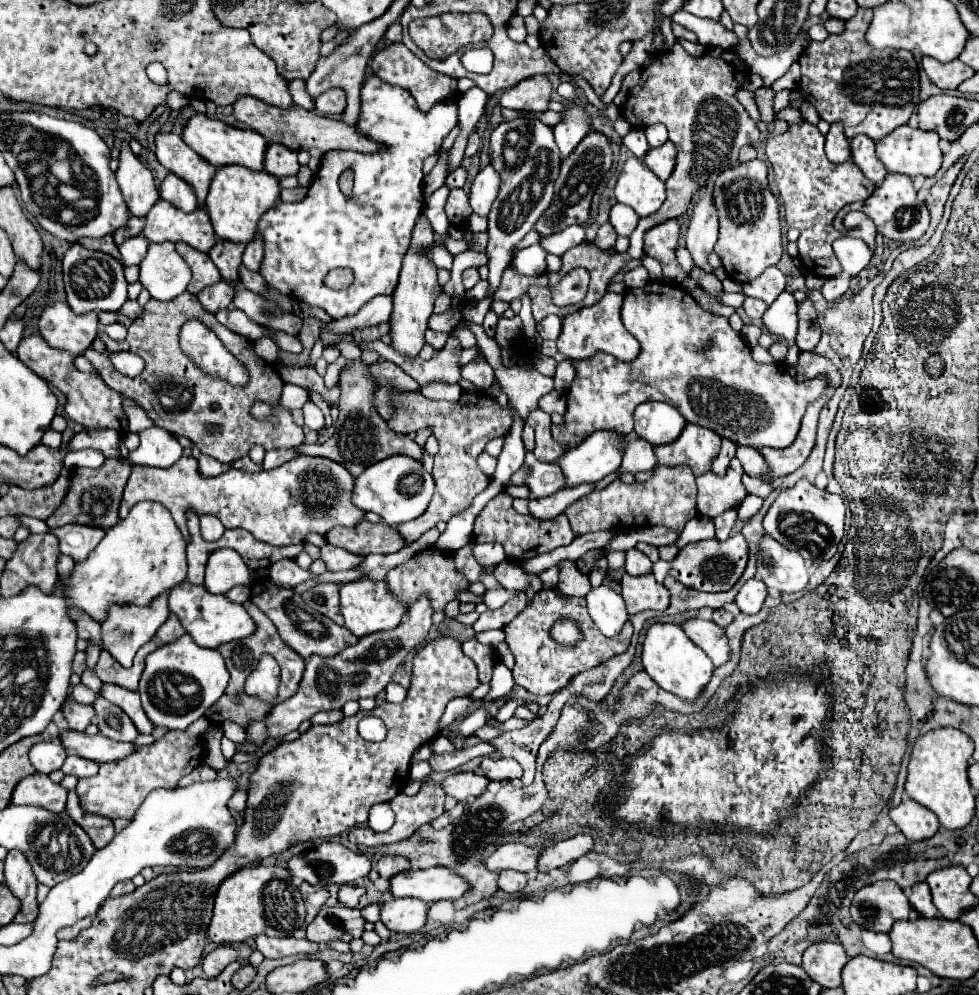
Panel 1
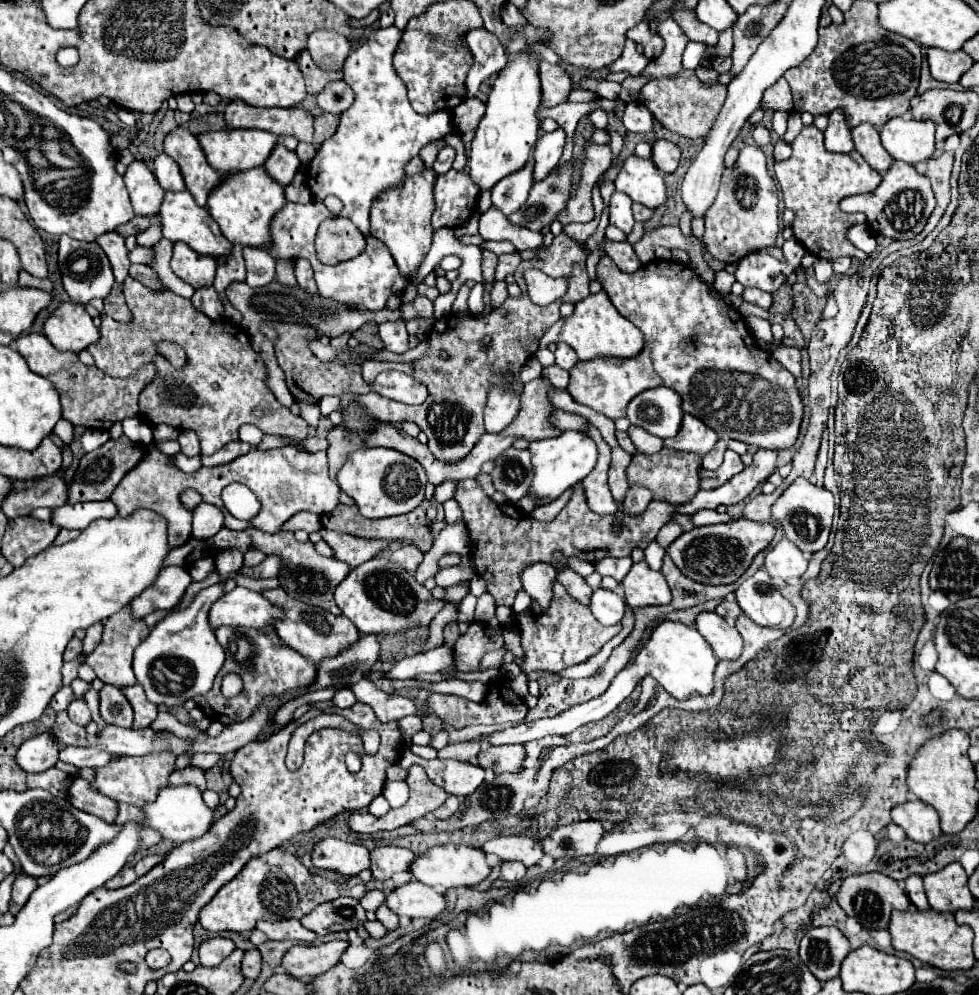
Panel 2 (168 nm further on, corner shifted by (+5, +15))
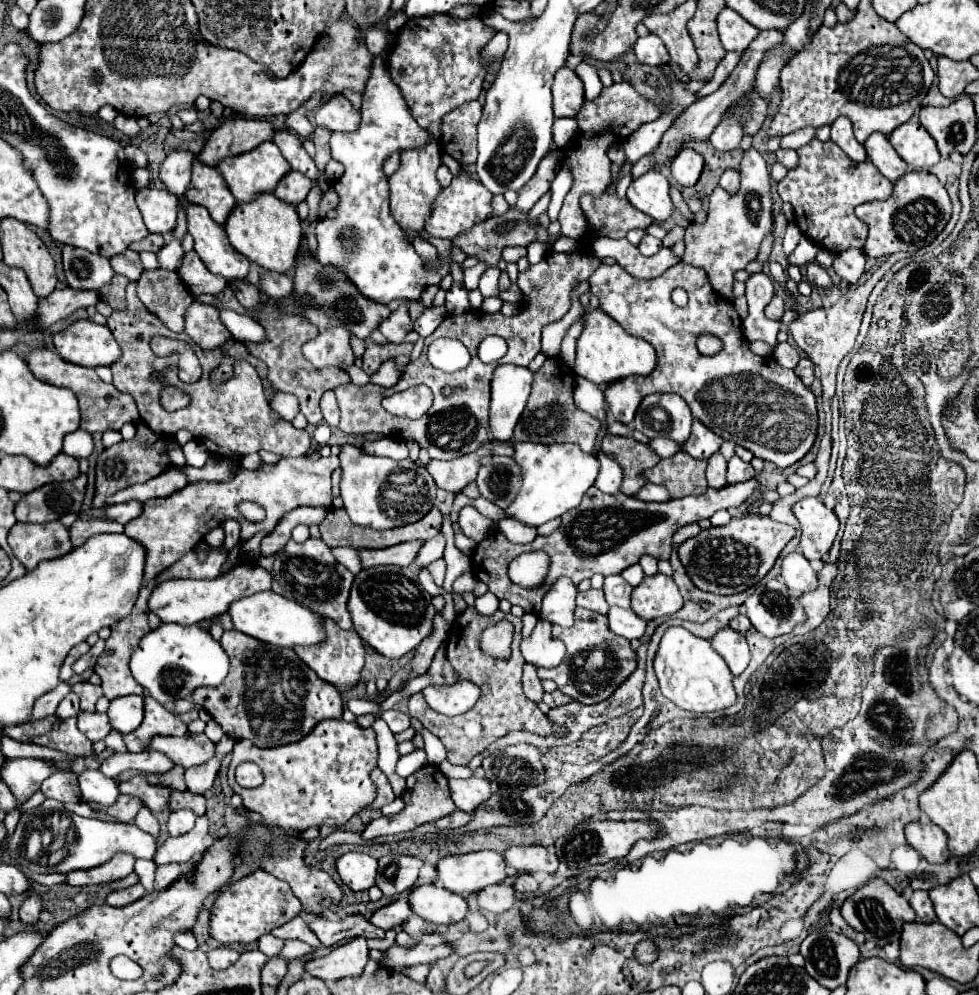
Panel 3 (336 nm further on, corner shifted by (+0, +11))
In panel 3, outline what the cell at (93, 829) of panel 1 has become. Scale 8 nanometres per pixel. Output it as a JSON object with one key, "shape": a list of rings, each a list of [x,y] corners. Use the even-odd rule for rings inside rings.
{"shape":[[[119,795],[119,801],[115,805],[111,805],[111,809],[103,809],[103,811],[117,817],[123,823],[131,823],[141,807],[143,807],[141,799],[129,797],[129,795]]]}

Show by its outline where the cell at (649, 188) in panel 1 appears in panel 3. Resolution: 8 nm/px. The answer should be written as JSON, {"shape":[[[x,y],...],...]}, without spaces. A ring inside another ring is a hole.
{"shape":[[[659,171],[645,173],[627,189],[627,199],[639,211],[651,215],[655,221],[669,219],[673,203],[669,197],[669,181]]]}

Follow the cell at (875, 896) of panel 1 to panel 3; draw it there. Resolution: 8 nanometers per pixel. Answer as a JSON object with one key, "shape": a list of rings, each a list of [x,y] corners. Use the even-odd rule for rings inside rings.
{"shape":[[[871,879],[867,885],[857,889],[843,903],[841,915],[855,931],[865,933],[867,941],[873,941],[877,947],[885,947],[887,943],[897,943],[901,937],[903,923],[917,921],[917,915],[911,909],[909,901],[903,895],[899,895],[891,885],[887,885],[883,879]]]}

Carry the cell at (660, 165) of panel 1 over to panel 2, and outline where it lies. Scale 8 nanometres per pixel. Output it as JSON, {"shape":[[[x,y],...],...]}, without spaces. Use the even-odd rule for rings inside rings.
{"shape":[[[658,139],[652,143],[652,161],[660,171],[672,173],[678,167],[680,159],[680,149],[668,141],[668,139]]]}

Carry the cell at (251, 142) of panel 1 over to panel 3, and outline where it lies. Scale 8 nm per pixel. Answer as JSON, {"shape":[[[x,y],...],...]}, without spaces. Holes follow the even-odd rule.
{"shape":[[[265,141],[263,145],[259,145],[259,149],[253,149],[251,153],[243,153],[239,157],[231,157],[231,159],[223,161],[223,165],[219,165],[219,173],[227,181],[233,197],[239,203],[249,203],[261,193],[273,193],[277,183],[289,171],[291,171],[291,165],[287,163],[287,159],[281,155],[279,147],[273,141]]]}

